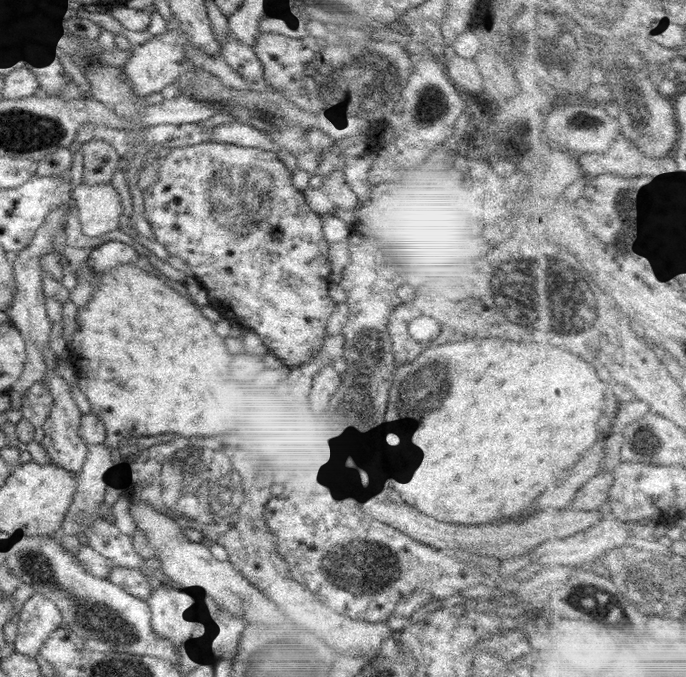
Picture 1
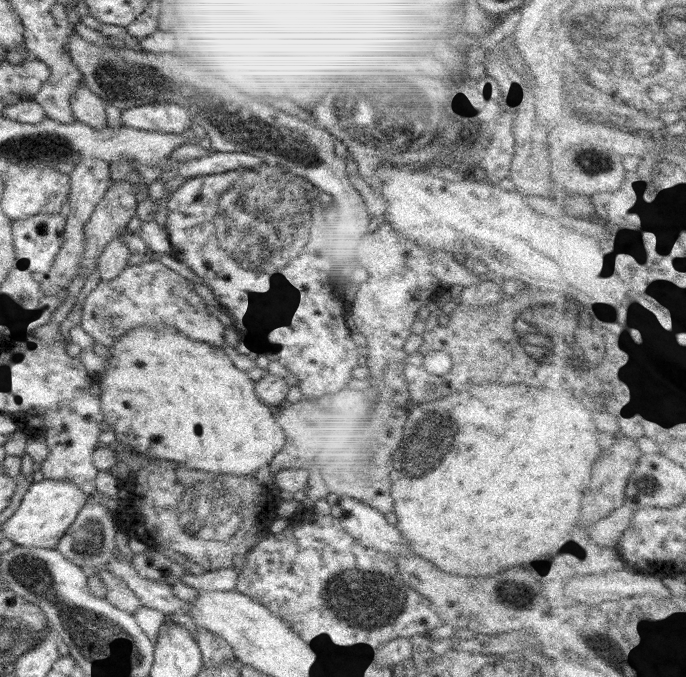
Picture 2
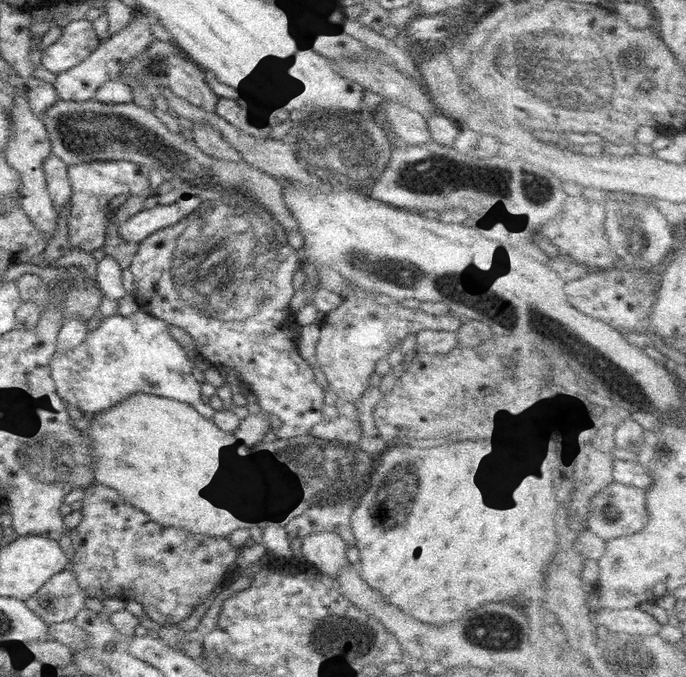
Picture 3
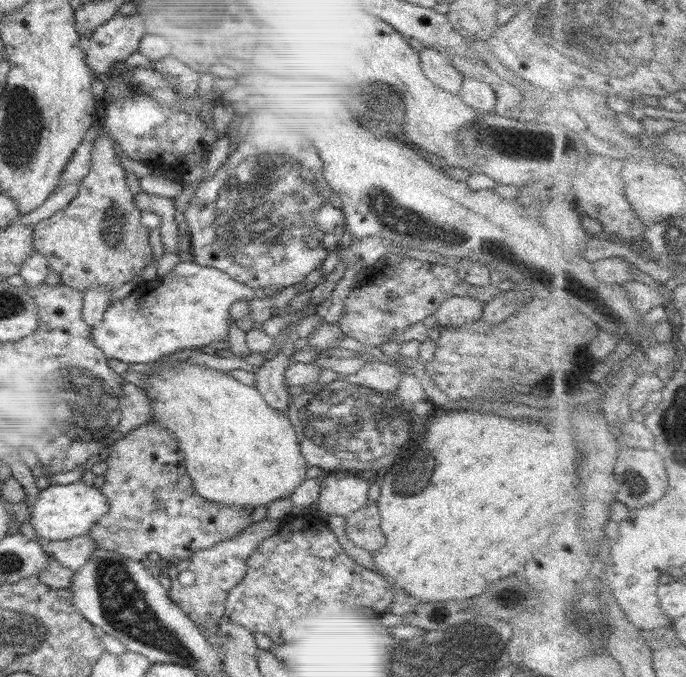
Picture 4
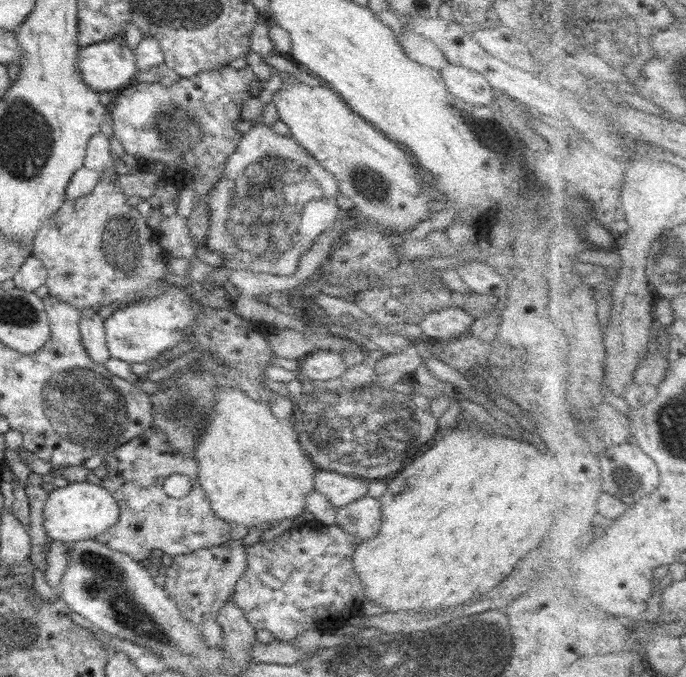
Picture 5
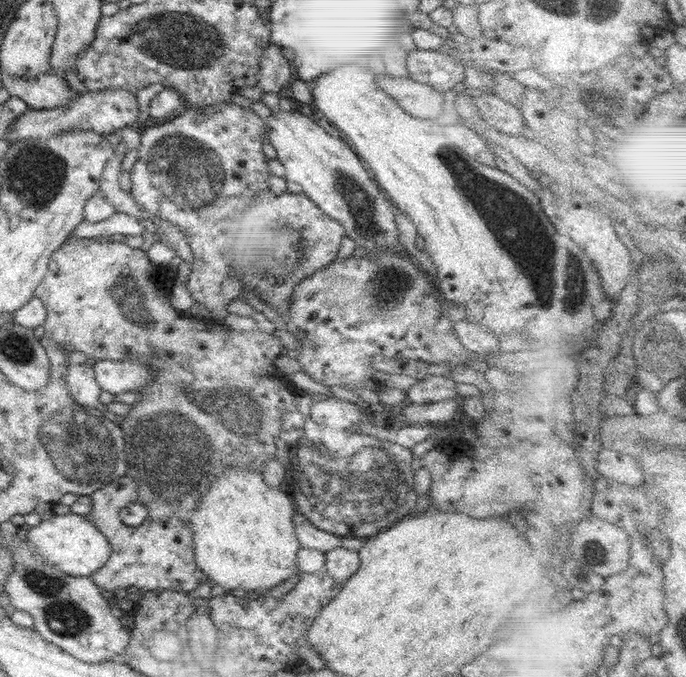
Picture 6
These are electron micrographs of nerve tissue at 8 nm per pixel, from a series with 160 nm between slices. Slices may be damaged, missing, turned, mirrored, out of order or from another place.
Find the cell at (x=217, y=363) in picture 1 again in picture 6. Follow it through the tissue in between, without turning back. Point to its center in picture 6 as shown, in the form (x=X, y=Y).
(x=244, y=534)

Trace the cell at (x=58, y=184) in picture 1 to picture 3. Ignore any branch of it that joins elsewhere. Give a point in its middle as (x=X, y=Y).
(x=6, y=300)

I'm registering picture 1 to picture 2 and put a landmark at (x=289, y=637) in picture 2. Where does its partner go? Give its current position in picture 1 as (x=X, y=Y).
(x=285, y=607)

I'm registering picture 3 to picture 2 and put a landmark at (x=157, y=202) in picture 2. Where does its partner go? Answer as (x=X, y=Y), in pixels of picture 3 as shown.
(x=117, y=254)

